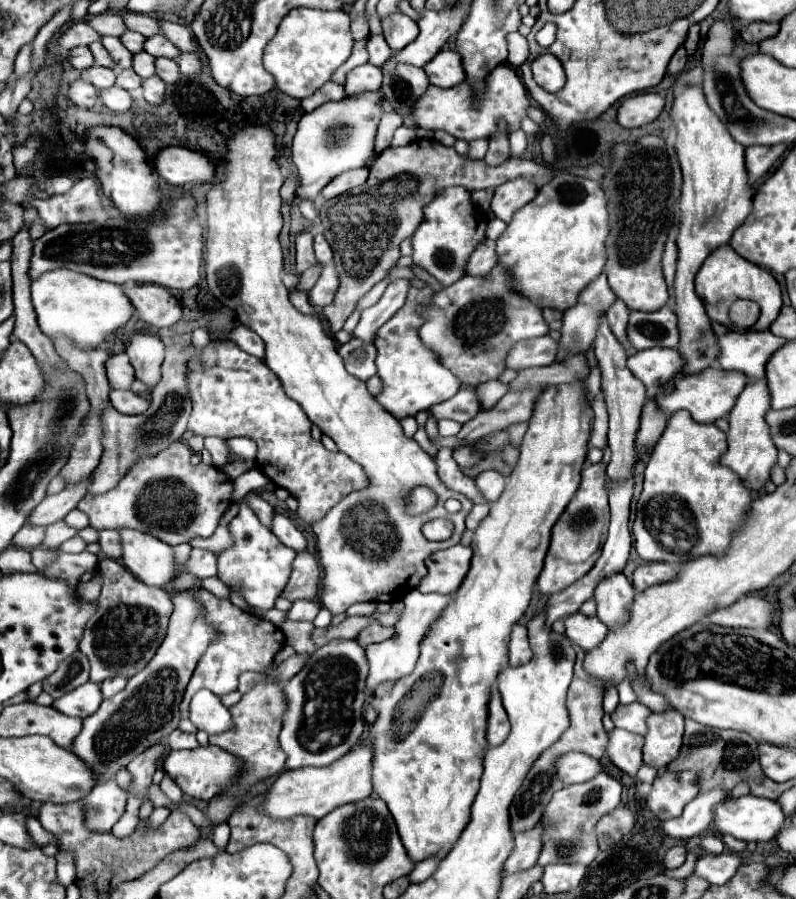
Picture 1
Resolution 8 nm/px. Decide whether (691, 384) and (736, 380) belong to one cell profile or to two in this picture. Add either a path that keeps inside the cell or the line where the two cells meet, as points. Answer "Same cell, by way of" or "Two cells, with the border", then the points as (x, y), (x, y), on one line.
Same cell, by way of (713, 387)

